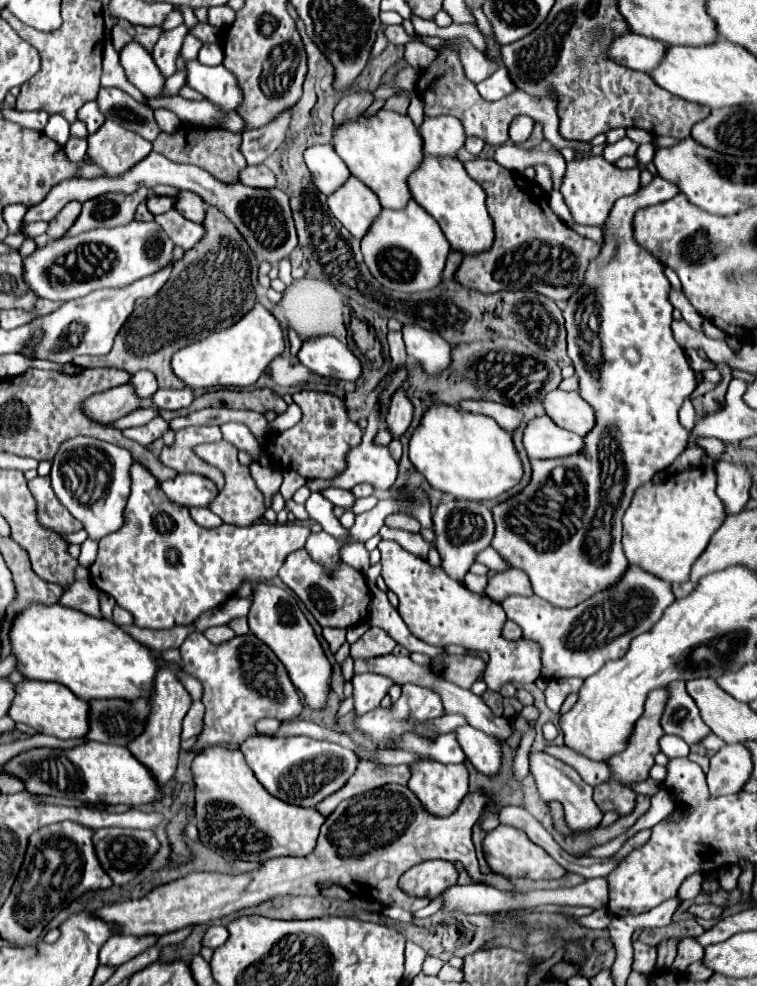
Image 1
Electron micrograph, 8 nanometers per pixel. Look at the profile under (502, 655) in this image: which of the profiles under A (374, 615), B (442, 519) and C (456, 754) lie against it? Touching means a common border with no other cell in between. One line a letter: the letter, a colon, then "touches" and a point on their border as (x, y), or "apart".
A: touches (413, 634)
B: touches (451, 577)
C: apart

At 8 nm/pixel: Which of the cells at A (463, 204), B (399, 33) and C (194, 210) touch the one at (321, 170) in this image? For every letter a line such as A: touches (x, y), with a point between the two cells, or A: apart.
A: apart
B: apart
C: apart

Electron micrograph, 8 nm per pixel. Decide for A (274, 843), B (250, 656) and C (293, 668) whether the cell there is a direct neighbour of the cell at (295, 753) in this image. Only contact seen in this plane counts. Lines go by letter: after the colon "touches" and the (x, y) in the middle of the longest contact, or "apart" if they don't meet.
A: touches (267, 789)
B: touches (245, 740)
C: apart

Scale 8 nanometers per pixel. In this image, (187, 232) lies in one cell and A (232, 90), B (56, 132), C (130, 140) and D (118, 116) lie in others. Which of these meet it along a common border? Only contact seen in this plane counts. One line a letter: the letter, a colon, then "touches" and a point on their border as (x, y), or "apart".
A: apart
B: apart
C: apart
D: apart

